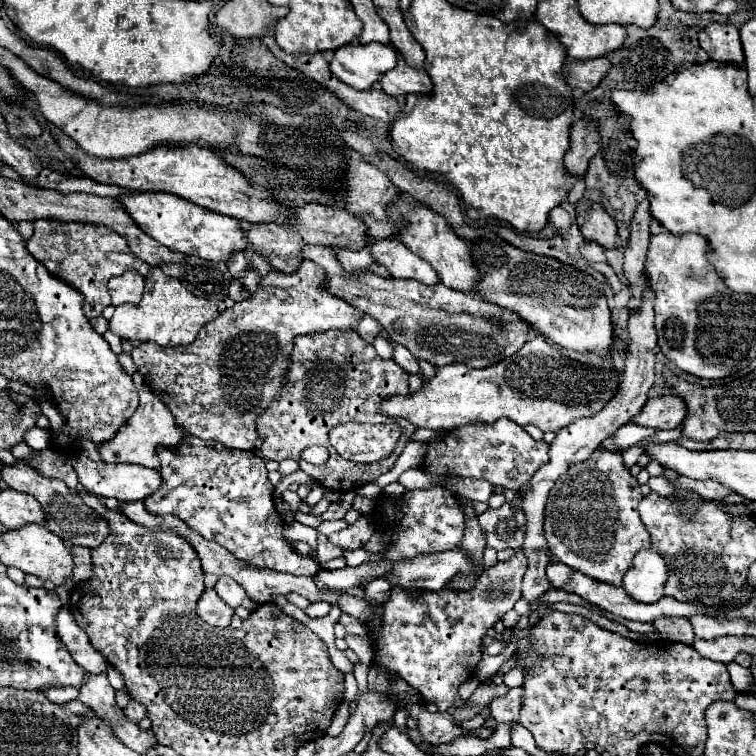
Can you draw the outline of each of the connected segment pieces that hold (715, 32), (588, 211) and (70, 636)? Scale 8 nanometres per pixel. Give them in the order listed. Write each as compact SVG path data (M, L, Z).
M709 23L699 31L699 45L709 53L713 61L719 63L743 63L743 47L739 41L739 29L731 23Z
M579 201L577 223L585 241L595 241L605 249L617 247L617 225L599 203Z
M63 605L55 617L55 627L59 631L61 641L65 643L71 657L87 671L87 673L103 673L107 671L107 661L99 651L95 651L89 643L89 637L81 627L77 627L71 611L67 605Z

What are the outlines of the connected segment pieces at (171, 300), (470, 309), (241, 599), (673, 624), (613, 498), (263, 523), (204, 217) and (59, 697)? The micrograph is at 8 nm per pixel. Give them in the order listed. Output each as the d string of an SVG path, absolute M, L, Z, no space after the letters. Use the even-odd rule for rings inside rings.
M151 267L149 279L145 279L145 293L141 297L141 303L123 303L121 307L117 307L109 321L109 331L129 341L155 341L161 347L177 347L193 343L199 329L205 323L217 319L217 315L217 305L213 305L205 297L195 297L183 287L179 279L165 277L159 267Z
M315 245L305 247L305 251L301 251L303 259L309 259L319 267L323 267L327 291L349 301L351 307L369 313L389 331L393 341L405 345L415 357L421 357L437 367L447 363L489 367L517 353L529 337L527 323L523 323L515 313L503 311L493 303L479 299L475 293L465 295L441 283L429 287L413 279L393 279L393 277L383 279L371 271L349 277L333 255L335 253L329 247L315 247ZM489 315L505 319L505 327L503 329L493 327L487 321Z
M227 575L219 577L219 581L217 581L217 585L215 585L215 591L217 591L217 595L221 595L221 599L223 599L227 605L231 605L233 609L239 607L239 605L243 605L243 607L247 607L249 611L253 611L253 609L257 607L257 605L245 595L245 589L243 589L241 585L237 585L233 579L229 579Z
M659 617L659 619L653 621L653 625L659 629L663 639L683 641L687 645L691 645L693 639L695 639L695 633L693 633L689 621L685 621L685 619L679 619L679 617Z
M597 447L591 459L569 467L567 475L561 477L549 493L547 509L545 509L545 537L553 557L597 581L621 585L623 575L631 567L631 561L637 555L637 551L641 551L641 547L651 547L649 531L645 529L637 509L641 499L643 495L639 483L625 467L621 453Z
M185 435L175 449L157 447L157 455L161 459L161 487L143 499L149 513L177 515L201 537L217 541L249 565L305 577L319 573L315 559L301 557L285 541L285 523L273 503L273 485L267 479L265 461L253 451L229 451L221 443Z
M127 191L117 197L117 203L133 217L133 221L161 245L169 247L171 251L179 251L185 255L195 255L207 261L227 261L227 257L235 251L247 249L247 239L241 227L241 221L203 209L185 201L173 193L141 193L141 191Z
M53 687L53 689L49 689L47 691L47 697L53 701L53 703L67 703L67 701L73 701L73 699L77 699L77 695L79 695L79 689L73 689L73 691L67 691L67 689L63 689L63 687Z

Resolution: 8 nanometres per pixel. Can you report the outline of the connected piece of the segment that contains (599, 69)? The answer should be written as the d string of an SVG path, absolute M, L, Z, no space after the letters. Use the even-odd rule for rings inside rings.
M607 57L585 59L585 61L567 61L563 67L563 75L571 87L593 91L601 83L601 79L607 75L609 67L611 67L611 61Z

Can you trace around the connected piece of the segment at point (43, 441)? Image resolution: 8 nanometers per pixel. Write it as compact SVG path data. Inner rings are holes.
M35 427L35 431L29 429L29 433L25 435L25 443L37 451L43 451L49 447L49 439L51 439L51 431Z

